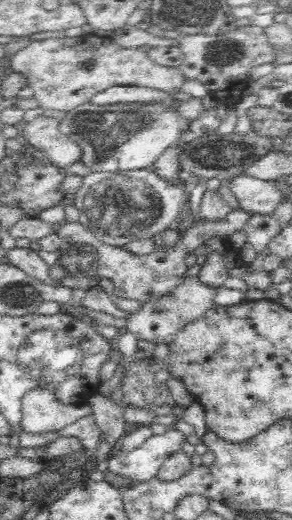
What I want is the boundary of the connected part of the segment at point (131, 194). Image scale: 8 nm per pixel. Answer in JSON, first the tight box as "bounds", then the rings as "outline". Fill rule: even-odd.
{"bounds":[64,168,186,247],"outline":[[[141,168],[139,170],[118,170],[118,172],[93,172],[84,177],[79,190],[65,193],[64,199],[73,200],[73,204],[64,206],[65,220],[79,221],[89,232],[104,244],[123,247],[133,240],[154,237],[169,228],[169,224],[181,212],[182,203],[186,200],[185,187],[161,178],[155,170]]]}

